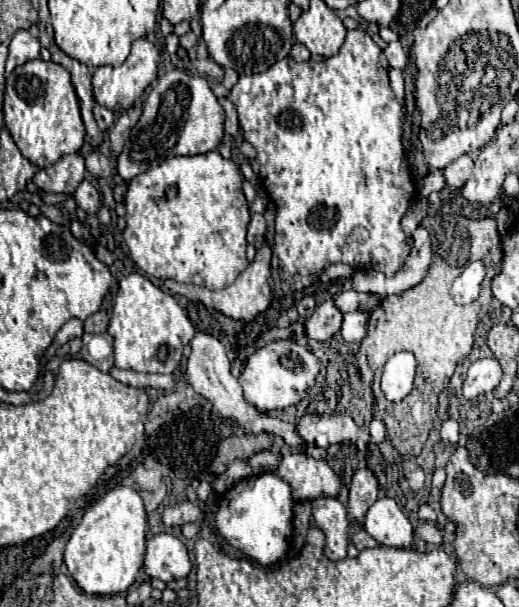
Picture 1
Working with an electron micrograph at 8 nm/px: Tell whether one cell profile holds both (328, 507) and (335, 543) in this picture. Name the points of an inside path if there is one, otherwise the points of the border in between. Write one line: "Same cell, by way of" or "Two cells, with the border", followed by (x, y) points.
Same cell, by way of (330, 526)

